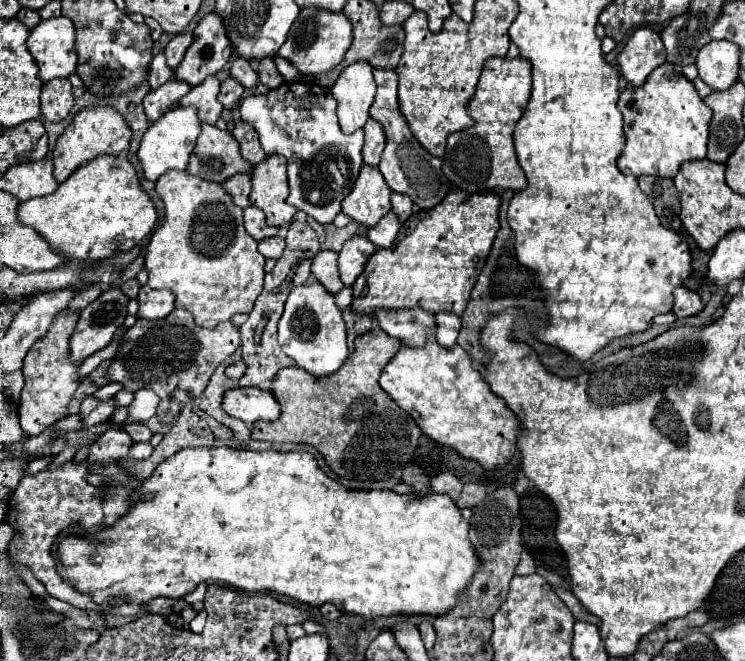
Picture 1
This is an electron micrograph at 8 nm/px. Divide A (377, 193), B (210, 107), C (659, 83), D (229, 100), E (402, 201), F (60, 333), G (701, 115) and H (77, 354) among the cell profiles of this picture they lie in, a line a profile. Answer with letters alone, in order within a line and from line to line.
A
B
C G
D
E
F
H

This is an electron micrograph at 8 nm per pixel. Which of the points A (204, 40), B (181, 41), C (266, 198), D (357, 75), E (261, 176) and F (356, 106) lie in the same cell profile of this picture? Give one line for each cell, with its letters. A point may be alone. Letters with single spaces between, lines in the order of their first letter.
A
B
C E
D F

